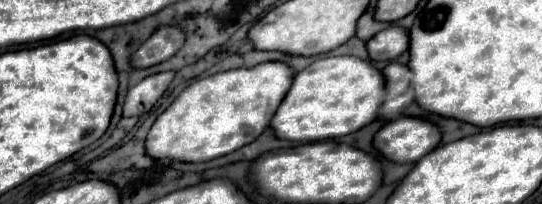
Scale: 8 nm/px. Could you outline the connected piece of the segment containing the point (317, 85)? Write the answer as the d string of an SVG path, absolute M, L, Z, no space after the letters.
M358 56L320 58L296 74L292 88L274 114L272 128L278 138L296 142L342 138L378 118L384 104L384 94L386 78L378 68L372 66L370 60L362 60Z

